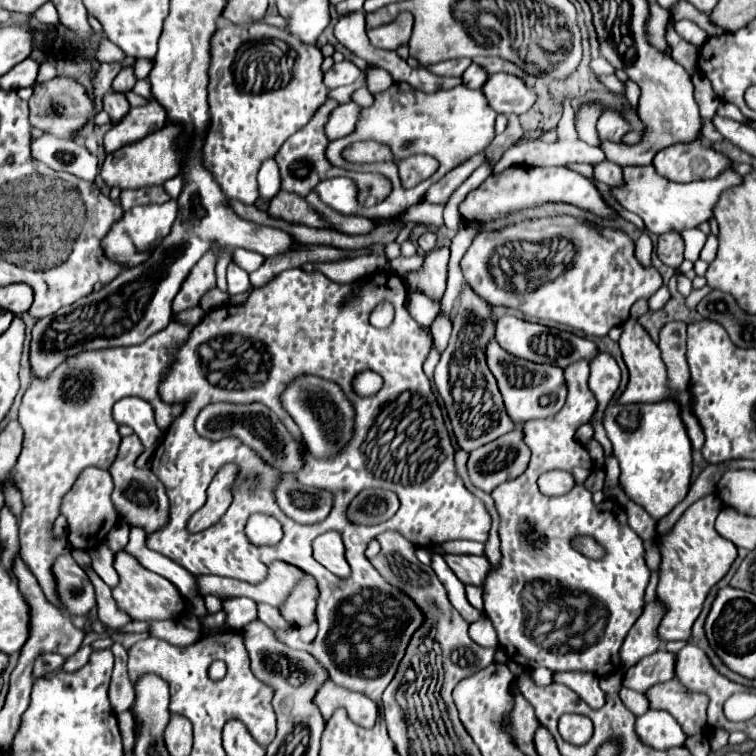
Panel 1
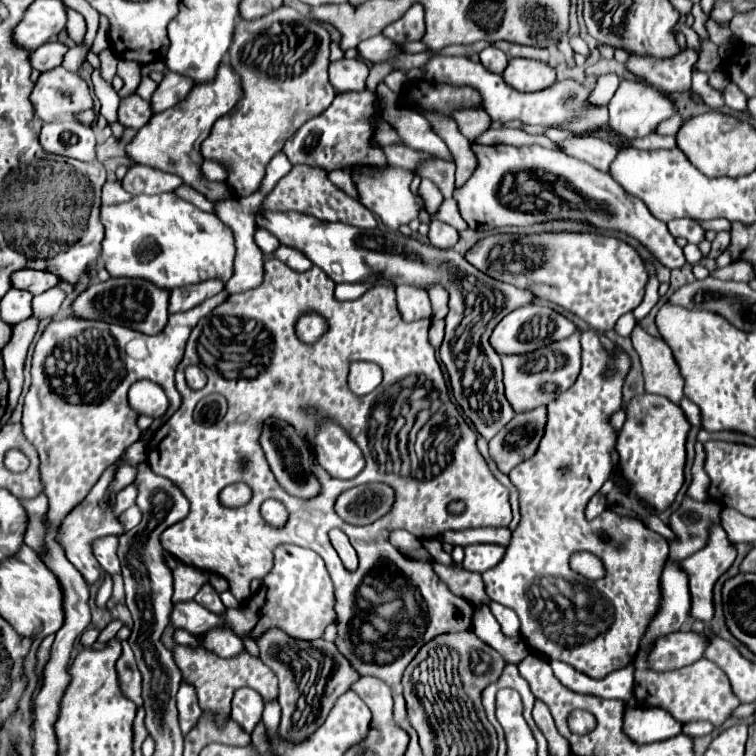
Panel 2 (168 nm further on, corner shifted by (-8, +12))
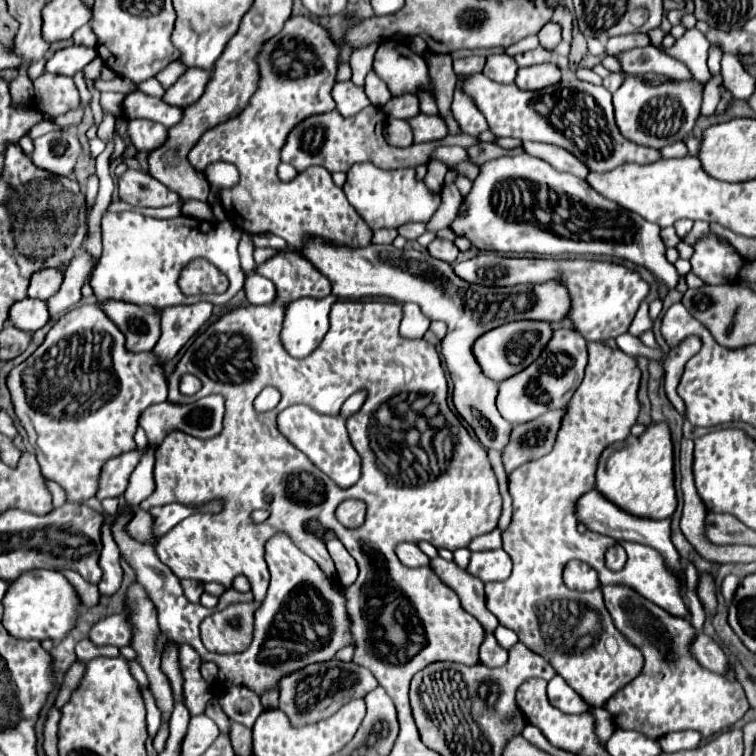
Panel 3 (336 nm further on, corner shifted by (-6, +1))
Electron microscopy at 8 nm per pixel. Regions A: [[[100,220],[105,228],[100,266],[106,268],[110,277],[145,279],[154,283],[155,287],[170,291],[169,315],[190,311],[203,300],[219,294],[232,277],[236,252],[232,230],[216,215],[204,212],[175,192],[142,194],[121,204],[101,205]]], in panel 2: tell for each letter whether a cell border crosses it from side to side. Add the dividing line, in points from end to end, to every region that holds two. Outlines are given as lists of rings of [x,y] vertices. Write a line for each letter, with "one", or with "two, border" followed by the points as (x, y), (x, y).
A: two, border (225, 282), (219, 276), (214, 276), (197, 283), (174, 287), (170, 291)

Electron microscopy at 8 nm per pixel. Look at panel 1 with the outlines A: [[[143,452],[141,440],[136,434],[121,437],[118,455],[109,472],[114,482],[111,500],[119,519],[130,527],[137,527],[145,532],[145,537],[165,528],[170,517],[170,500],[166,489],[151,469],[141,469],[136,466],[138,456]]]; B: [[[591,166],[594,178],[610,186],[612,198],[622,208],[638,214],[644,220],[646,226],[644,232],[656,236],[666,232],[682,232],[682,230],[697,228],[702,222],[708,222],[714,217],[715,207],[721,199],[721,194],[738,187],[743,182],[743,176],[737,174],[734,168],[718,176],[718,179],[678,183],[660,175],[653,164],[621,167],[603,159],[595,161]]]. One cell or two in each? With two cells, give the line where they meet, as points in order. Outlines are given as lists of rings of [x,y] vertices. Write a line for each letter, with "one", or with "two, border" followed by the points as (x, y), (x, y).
A: one
B: two, border (622, 167), (622, 182), (610, 187)

